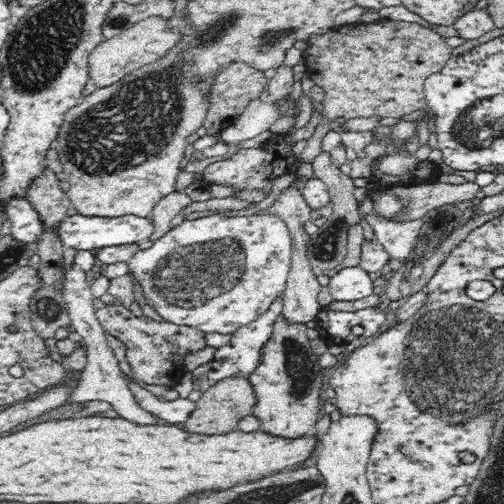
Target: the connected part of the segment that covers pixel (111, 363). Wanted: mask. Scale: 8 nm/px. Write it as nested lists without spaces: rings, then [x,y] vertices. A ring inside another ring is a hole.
[[[74,264],[66,270],[61,293],[66,301],[69,319],[72,328],[74,328],[73,331],[82,336],[83,344],[86,345],[88,362],[86,368],[81,371],[77,388],[73,390],[66,404],[85,403],[94,400],[106,401],[112,405],[112,409],[124,420],[130,420],[134,424],[158,424],[158,418],[138,405],[133,393],[127,386],[123,372],[120,371],[118,359],[110,345],[106,343],[106,333],[97,319],[96,308],[94,308],[94,295],[92,295],[90,288],[84,270],[77,268]]]

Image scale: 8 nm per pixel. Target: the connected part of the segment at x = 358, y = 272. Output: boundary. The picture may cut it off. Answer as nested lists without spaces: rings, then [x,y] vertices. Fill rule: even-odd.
[[[357,265],[338,271],[329,278],[327,286],[334,301],[352,303],[377,291],[372,282],[368,272]]]

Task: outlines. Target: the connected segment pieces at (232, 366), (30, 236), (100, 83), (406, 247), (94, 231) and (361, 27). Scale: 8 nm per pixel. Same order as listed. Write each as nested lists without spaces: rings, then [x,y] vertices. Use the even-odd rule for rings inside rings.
[[[278,296],[270,308],[263,312],[254,322],[238,328],[236,332],[231,334],[231,340],[228,344],[221,346],[215,350],[213,359],[210,361],[210,372],[207,377],[210,382],[218,383],[220,380],[225,380],[231,377],[248,378],[254,370],[260,365],[260,358],[262,358],[262,348],[264,344],[270,340],[273,331],[274,323],[278,316],[280,316],[283,309],[282,296]]]
[[[12,198],[3,207],[7,221],[7,231],[12,237],[23,243],[36,243],[43,233],[39,214],[31,207],[25,198]]]
[[[148,17],[134,24],[130,29],[124,30],[115,38],[100,42],[94,50],[91,50],[88,60],[89,79],[92,80],[92,84],[95,84],[97,88],[105,87],[106,84],[114,84],[130,72],[165,57],[170,48],[181,40],[181,34],[172,31],[174,22],[176,21],[163,21],[160,17]]]
[[[373,213],[366,215],[365,219],[372,227],[376,240],[389,252],[390,258],[399,261],[408,258],[419,237],[422,219],[398,222],[376,217]]]
[[[72,215],[62,220],[58,224],[56,235],[66,247],[77,250],[94,250],[107,246],[120,244],[134,244],[149,239],[154,232],[155,226],[151,217],[141,217],[134,215],[116,216],[114,218],[102,218],[101,216]]]
[[[379,20],[375,23],[355,23],[336,30],[327,30],[325,34],[310,36],[306,41],[308,48],[303,50],[305,61],[305,76],[314,81],[324,90],[324,118],[350,119],[353,115],[375,115],[386,118],[400,118],[414,110],[426,108],[423,84],[434,72],[440,72],[444,64],[450,60],[452,47],[446,39],[439,36],[436,31],[424,28],[420,24],[410,22],[394,22],[392,20]]]

